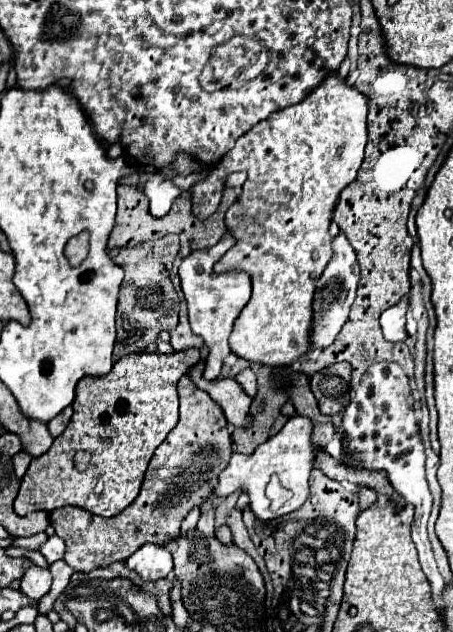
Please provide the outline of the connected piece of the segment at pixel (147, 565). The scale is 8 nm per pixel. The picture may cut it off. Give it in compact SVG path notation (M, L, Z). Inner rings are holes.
M145 543L127 559L127 565L129 569L137 571L141 579L157 581L173 571L173 557L167 547L155 547L151 543Z

